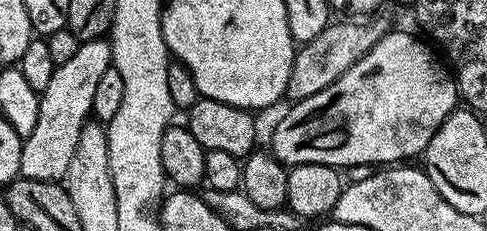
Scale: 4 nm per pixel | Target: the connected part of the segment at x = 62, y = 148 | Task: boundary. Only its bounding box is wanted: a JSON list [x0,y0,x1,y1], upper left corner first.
[20,38,112,182]

